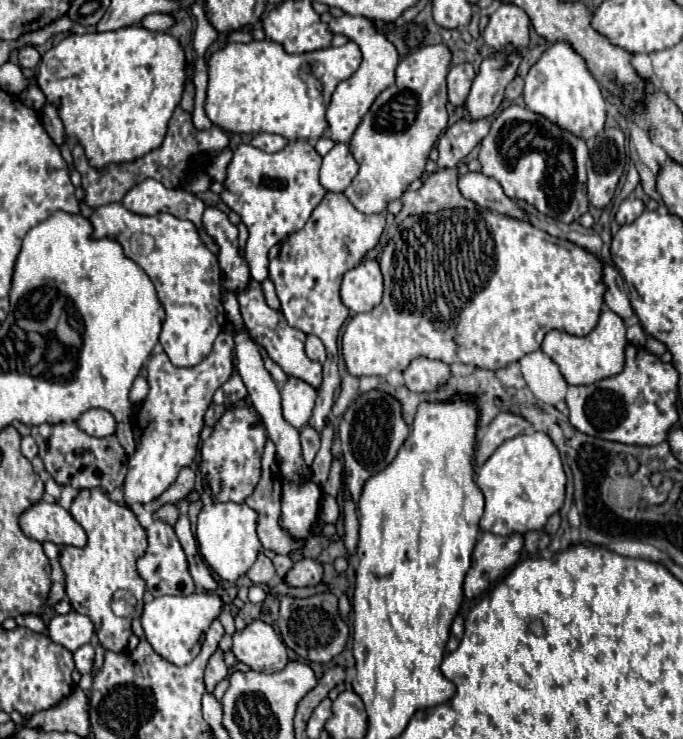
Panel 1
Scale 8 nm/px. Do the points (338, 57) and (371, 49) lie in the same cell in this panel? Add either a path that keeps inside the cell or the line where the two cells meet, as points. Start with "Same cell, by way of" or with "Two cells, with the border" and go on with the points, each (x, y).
Two cells, with the border (327, 134), (328, 121), (326, 120), (326, 112), (333, 93), (338, 84), (350, 78), (362, 63), (360, 47), (356, 42), (349, 40)

